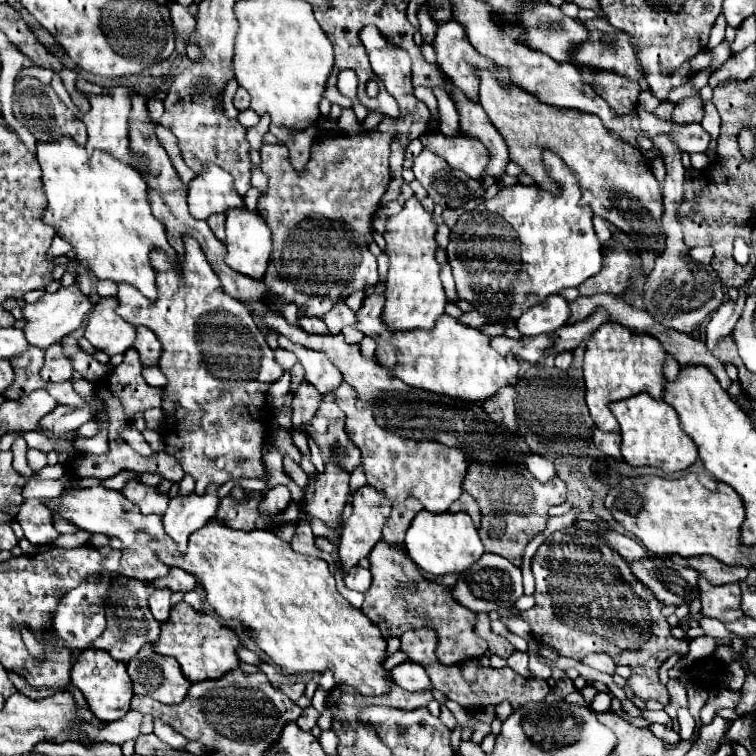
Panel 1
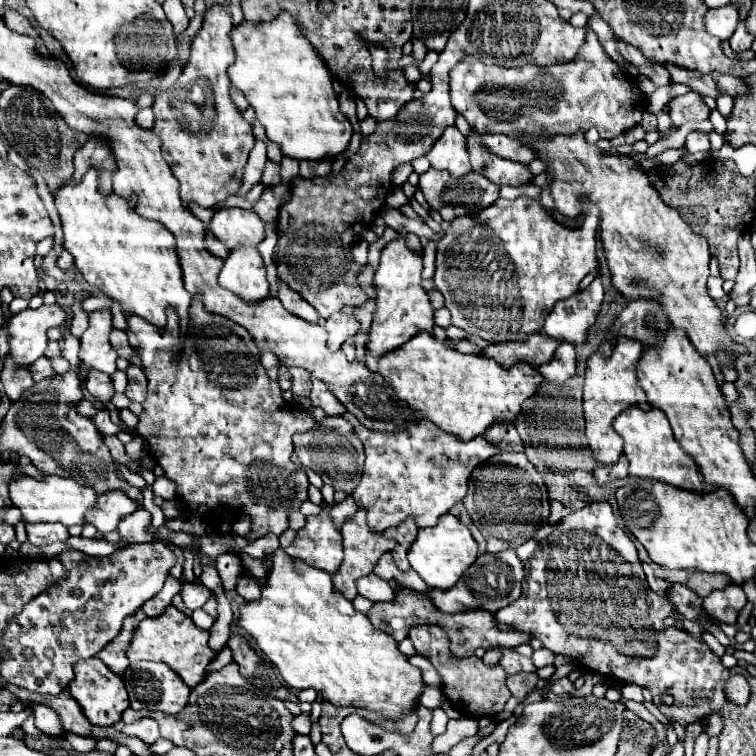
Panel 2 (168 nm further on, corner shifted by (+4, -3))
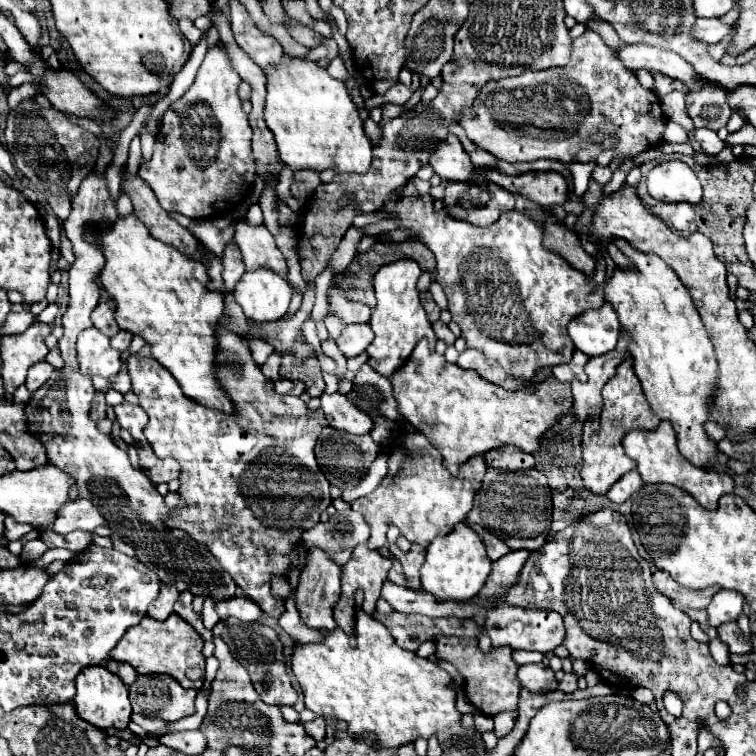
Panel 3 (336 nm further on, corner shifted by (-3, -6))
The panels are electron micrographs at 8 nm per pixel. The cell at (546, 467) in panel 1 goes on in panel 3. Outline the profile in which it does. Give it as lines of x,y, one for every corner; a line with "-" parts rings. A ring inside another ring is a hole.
428,441
418,443
418,447
412,447
412,451
408,447
406,451
402,449
400,453
390,455
396,457
396,473
388,473
370,495
356,499
352,503
352,509
360,511
370,525
370,547
380,549
386,545
388,525
396,525
400,529
400,535
404,535
408,541
428,547
434,537
450,533
452,527
460,523
472,509
474,495
480,489
486,473
484,455
476,455
464,461
458,475
452,475
442,465
440,453

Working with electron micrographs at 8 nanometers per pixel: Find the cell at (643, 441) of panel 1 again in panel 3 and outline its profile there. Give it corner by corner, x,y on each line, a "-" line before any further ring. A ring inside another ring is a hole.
660,421
660,425
654,431
632,429
632,431
628,431
628,435
624,435
622,445
626,449
626,455
636,461
636,469
638,469
644,483
670,483
670,485
676,485
676,487
684,489
686,493
690,493
704,509
710,509
710,511
716,509
718,499
722,495
734,491
732,477
692,467
692,463
688,463
680,455
678,447
676,447
676,433
672,431
670,423

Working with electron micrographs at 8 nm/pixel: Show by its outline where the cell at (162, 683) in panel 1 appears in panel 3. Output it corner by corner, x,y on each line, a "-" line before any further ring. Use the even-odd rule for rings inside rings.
138,675
130,687
132,711
144,717
178,721
194,713
194,689
182,689
170,675

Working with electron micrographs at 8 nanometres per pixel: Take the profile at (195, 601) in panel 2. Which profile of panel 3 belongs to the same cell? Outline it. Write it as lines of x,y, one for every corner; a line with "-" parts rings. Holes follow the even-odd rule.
232,597
232,599
224,599
224,601
216,601
214,603
216,613
226,619
226,617
236,617
240,621
252,623
260,617
260,607
256,603
252,603
252,599
248,597

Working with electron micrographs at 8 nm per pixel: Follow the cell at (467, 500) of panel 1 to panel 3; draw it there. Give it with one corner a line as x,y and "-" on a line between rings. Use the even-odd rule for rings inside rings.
482,529
480,531
480,539
482,539
482,543
486,545
486,551
488,551
488,557
492,559
492,561
496,561
496,559
500,559
502,555
506,555
510,549
494,535
494,533
490,533
490,531
486,531
486,529

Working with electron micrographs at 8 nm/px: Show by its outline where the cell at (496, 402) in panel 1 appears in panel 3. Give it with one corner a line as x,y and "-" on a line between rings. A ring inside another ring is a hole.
502,445
498,449
488,451
486,461
490,467
498,467
504,471
520,471
520,469
532,469
534,467
534,457
526,451
520,451
514,445

